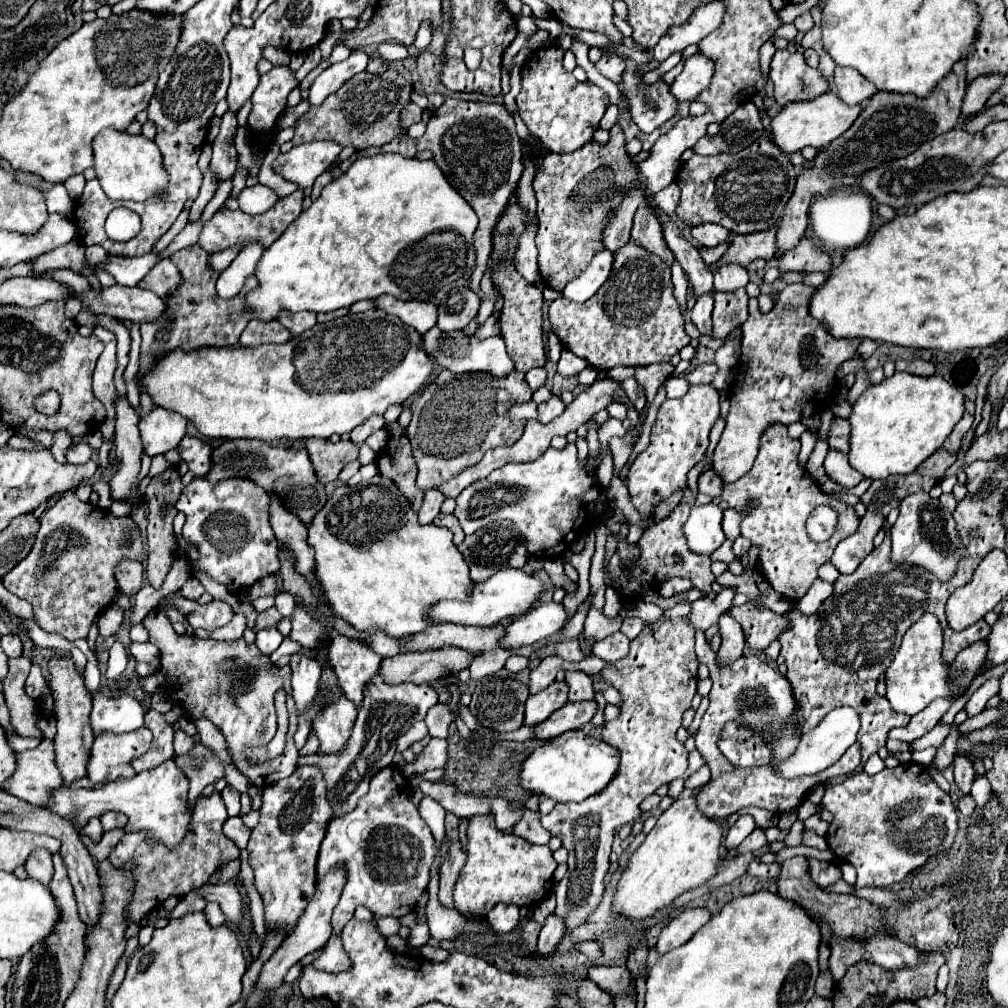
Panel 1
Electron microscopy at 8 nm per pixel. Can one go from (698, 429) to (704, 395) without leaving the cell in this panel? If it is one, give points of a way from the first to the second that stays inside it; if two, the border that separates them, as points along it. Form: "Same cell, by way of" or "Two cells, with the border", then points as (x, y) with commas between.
Same cell, by way of (695, 427)

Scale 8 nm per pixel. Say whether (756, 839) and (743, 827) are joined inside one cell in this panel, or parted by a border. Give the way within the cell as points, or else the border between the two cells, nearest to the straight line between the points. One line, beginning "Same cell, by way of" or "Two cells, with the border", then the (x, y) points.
Two cells, with the border (733, 852), (753, 830), (756, 830), (756, 827)

